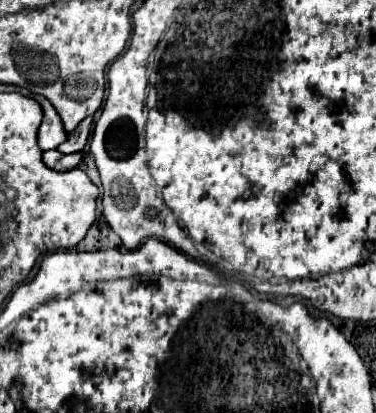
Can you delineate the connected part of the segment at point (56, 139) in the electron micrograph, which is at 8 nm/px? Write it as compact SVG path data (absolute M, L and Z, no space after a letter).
M33 95L33 97L43 107L43 123L39 127L39 147L41 147L41 151L57 149L67 137L65 129L63 129L63 123L57 117L57 111L53 109L53 105L45 97L41 97L41 95Z

